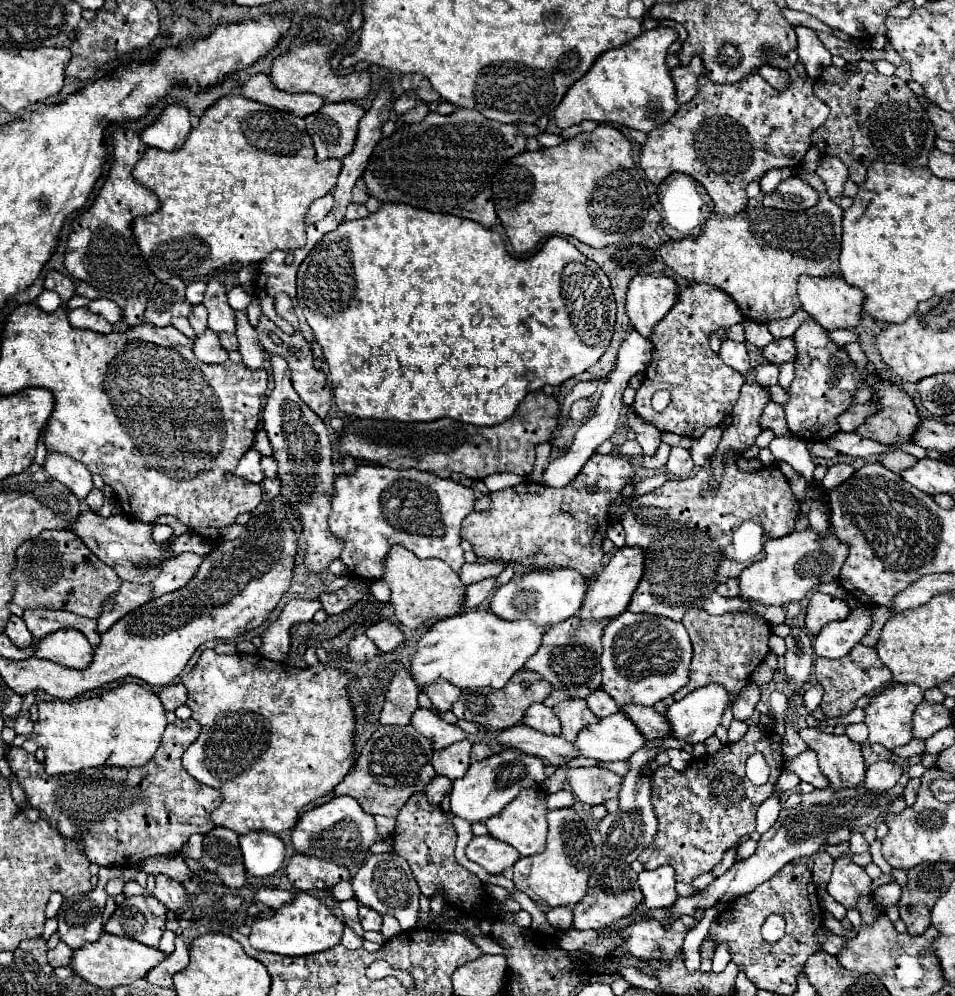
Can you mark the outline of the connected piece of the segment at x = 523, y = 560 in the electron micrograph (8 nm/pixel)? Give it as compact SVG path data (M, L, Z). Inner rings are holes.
M592 455L588 463L582 467L582 471L572 479L566 487L554 489L554 487L544 487L540 483L520 483L518 487L508 487L502 491L494 491L490 495L490 507L482 513L472 511L470 515L464 517L462 521L462 539L472 543L472 549L478 557L486 561L512 561L524 565L528 571L546 571L546 569L556 569L556 567L572 567L580 569L584 577L596 575L602 563L602 541L606 539L608 531L608 505L614 497L620 495L620 489L628 485L630 477L634 473L634 467L618 457L618 455ZM596 485L596 493L590 493L588 487ZM568 503L570 513L562 513L560 505Z

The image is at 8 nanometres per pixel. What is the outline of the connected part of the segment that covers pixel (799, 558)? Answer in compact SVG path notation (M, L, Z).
M814 529L804 531L792 531L786 537L766 541L764 545L766 557L752 563L748 569L740 573L740 593L746 597L752 597L756 601L762 601L764 605L784 605L792 601L804 599L804 595L826 581L838 581L840 567L844 565L848 557L848 545L834 537L832 531L828 531L824 537L820 537Z

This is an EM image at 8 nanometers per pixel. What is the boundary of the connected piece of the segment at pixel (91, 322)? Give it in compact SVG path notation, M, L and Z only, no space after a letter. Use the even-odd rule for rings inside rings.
M88 307L70 309L68 323L76 329L88 329L88 331L96 331L96 333L112 333L114 331L114 327L108 321L104 321L104 317L92 313Z

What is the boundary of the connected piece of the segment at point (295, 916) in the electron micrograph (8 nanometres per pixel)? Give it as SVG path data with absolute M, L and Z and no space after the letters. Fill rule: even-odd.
M298 891L296 899L290 905L280 907L274 917L254 919L250 943L258 951L270 951L278 955L312 955L338 945L342 939L342 929L344 923L332 915L332 911L318 897Z

